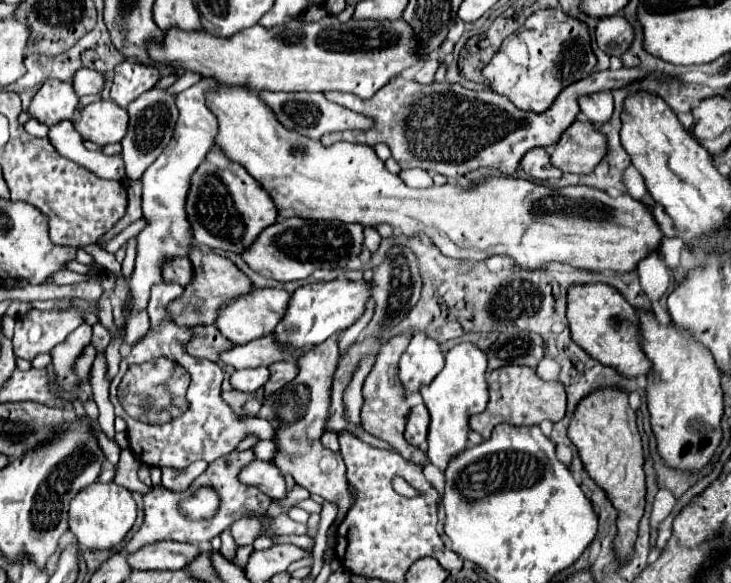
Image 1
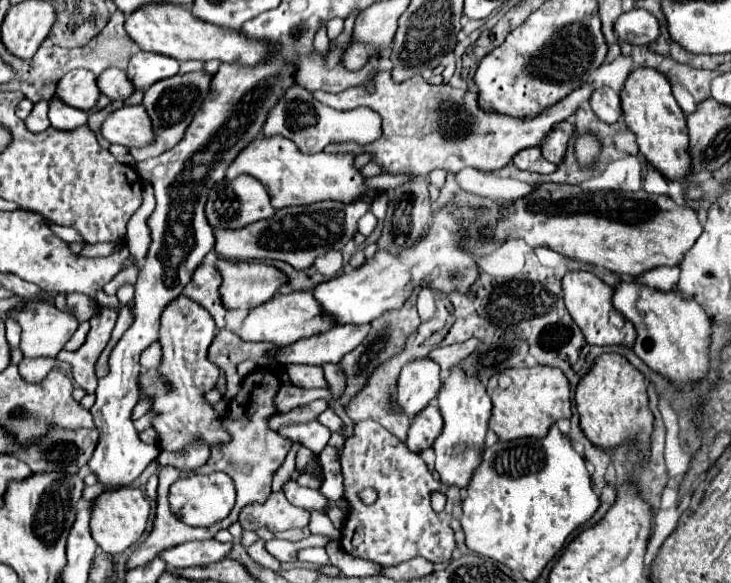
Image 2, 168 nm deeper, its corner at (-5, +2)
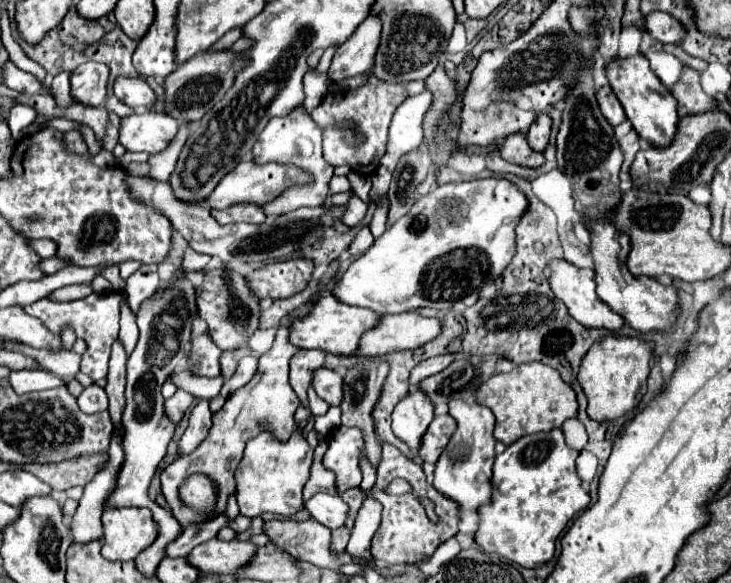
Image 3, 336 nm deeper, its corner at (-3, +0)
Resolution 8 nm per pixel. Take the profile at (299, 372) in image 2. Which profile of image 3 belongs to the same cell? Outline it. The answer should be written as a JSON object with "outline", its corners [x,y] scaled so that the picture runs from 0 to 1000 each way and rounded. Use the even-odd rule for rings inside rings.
{"outline":[[[439,631],[431,638],[425,662],[453,696],[466,693],[466,686],[469,686],[469,645],[464,638],[450,635],[450,631]]]}

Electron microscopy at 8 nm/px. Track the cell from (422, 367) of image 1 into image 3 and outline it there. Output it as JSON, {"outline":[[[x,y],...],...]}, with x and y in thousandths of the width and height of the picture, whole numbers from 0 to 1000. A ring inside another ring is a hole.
{"outline":[[[562,669],[538,703],[538,744],[549,751],[568,779],[576,748],[592,724],[592,693],[576,669]]]}

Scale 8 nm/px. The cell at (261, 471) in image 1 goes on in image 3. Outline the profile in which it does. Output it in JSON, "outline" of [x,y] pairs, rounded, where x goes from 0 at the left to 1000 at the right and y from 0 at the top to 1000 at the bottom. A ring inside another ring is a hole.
{"outline":[[[431,847],[417,871],[423,875],[425,889],[447,902],[450,909],[461,909],[472,899],[477,868],[466,858],[466,851],[453,851],[453,847]]]}

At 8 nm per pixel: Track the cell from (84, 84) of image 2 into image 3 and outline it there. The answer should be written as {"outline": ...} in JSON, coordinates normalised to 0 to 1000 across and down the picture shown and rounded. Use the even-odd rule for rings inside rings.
{"outline":[[[116,106],[97,127],[97,165],[122,182],[138,182],[146,165],[149,117],[133,106]]]}

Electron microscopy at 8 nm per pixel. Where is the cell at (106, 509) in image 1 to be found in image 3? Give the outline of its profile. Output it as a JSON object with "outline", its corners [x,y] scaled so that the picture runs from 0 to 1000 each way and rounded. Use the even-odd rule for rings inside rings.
{"outline":[[[149,871],[138,885],[144,930],[138,950],[157,961],[185,961],[215,923],[215,899],[204,871]]]}

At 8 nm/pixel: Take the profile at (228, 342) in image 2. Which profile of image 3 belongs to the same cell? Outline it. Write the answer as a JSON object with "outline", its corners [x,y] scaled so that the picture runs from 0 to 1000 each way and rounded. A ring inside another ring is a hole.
{"outline":[[[330,597],[330,600],[319,600],[319,604],[305,604],[305,611],[302,611],[302,642],[308,648],[316,648],[321,631],[324,631],[324,621],[332,611],[341,611],[341,607],[346,607],[341,597]]]}

